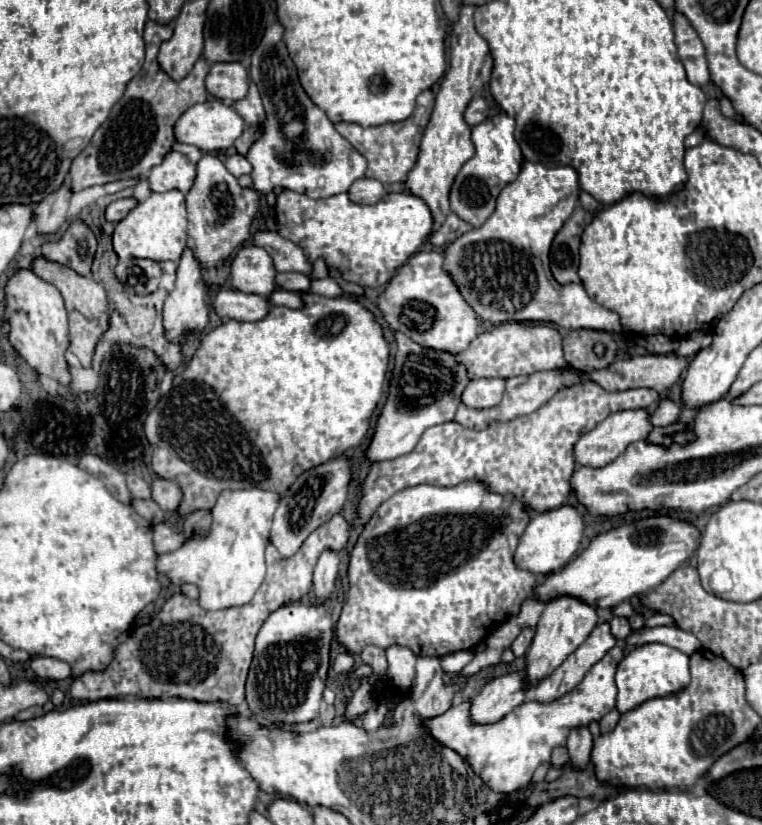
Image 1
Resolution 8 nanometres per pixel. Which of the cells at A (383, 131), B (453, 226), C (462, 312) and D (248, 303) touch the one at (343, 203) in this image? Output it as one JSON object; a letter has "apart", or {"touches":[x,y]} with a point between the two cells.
{"A":{"touches":[395,192]},"B":{"touches":[428,236]},"C":{"touches":[402,265]},"D":"apart"}

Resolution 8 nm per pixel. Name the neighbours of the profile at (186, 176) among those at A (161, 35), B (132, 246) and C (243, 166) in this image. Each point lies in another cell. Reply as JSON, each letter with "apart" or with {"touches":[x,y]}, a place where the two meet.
{"A":{"touches":[158,164]},"B":{"touches":[169,191]},"C":"apart"}

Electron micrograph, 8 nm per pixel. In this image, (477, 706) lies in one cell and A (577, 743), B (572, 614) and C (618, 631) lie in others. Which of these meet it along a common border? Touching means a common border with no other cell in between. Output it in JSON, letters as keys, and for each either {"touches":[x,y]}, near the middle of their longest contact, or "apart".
{"A":"apart","B":{"touches":[524,680]},"C":"apart"}

